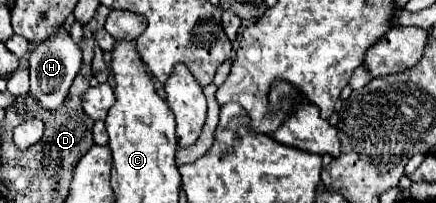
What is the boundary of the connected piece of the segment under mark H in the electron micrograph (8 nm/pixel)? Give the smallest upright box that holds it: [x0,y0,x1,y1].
[29,26,81,108]

